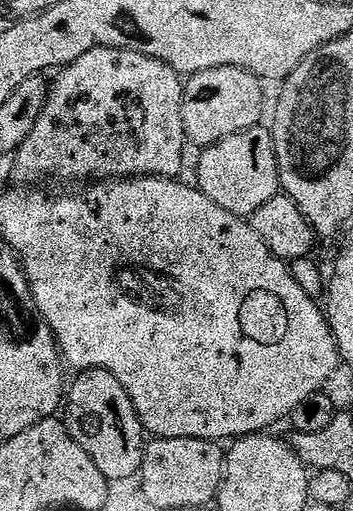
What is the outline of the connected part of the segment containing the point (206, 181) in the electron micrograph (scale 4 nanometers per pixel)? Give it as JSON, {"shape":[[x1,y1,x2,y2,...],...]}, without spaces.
{"shape":[[261,125,253,126,205,147,199,153,202,155,198,158,198,189,208,196,208,200,220,204,220,208,239,216,253,216,280,192,274,135,269,129,262,129]]}

